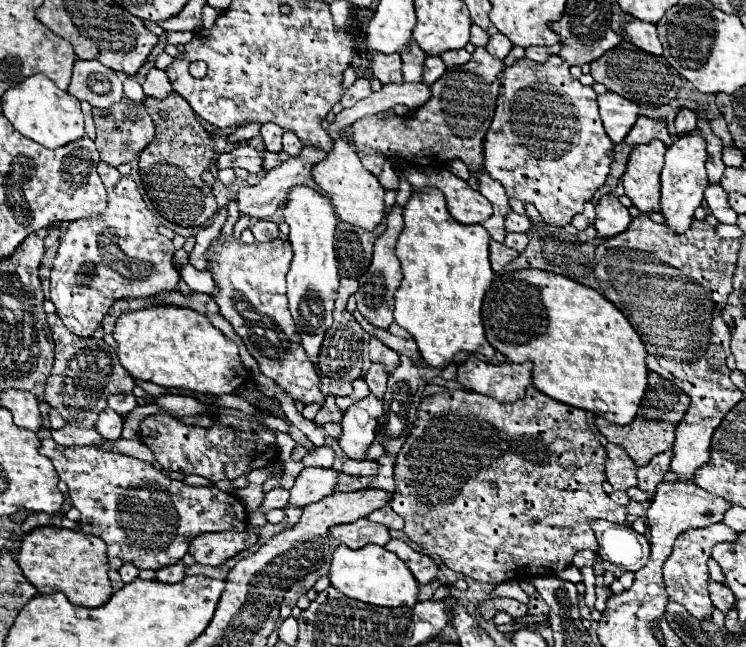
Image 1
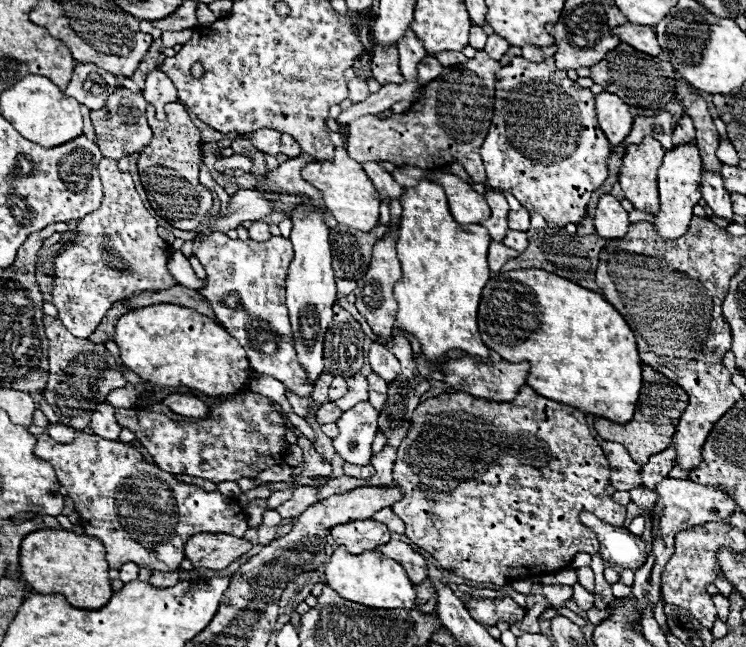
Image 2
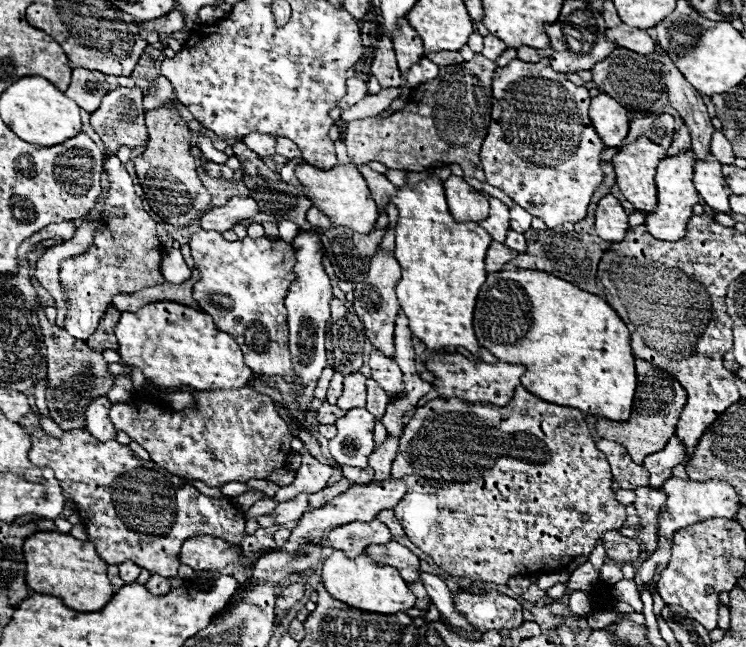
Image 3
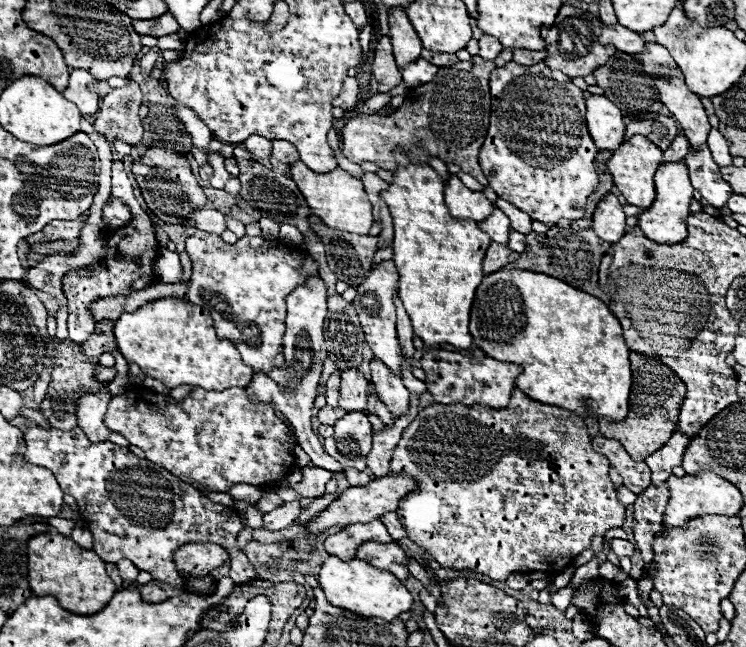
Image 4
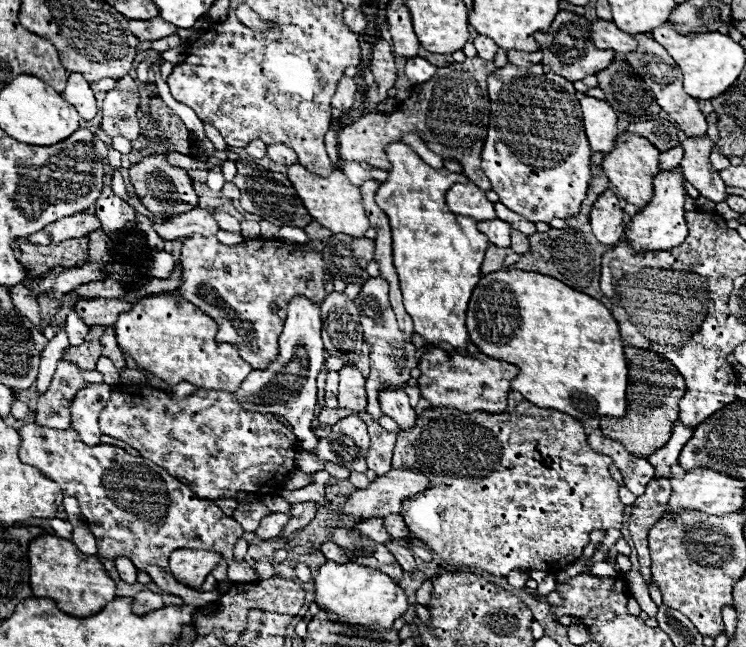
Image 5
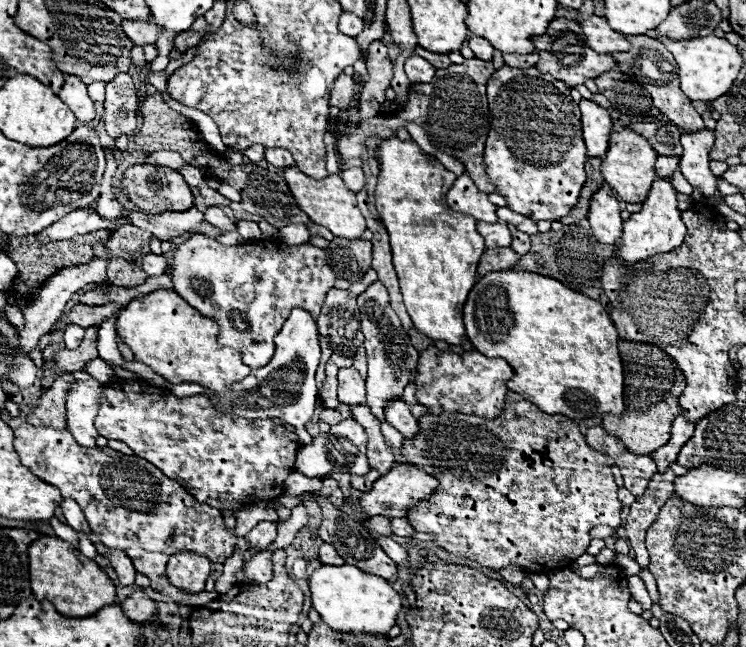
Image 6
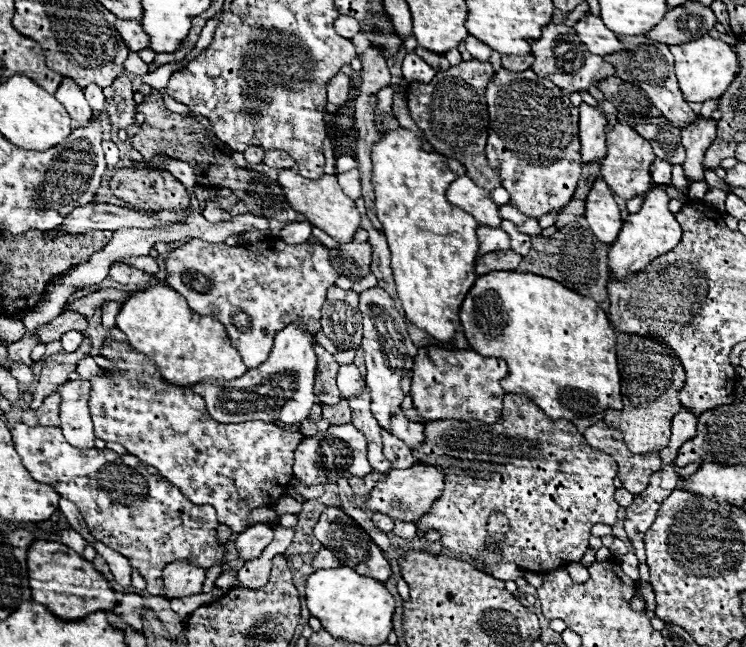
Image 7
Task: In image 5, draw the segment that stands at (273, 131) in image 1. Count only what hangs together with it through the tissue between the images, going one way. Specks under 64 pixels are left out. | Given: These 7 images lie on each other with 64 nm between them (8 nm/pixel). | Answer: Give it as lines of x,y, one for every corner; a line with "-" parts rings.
252,140
244,150
246,150
246,154
250,154
252,158
264,158
266,156
266,144
264,142
260,142
260,140

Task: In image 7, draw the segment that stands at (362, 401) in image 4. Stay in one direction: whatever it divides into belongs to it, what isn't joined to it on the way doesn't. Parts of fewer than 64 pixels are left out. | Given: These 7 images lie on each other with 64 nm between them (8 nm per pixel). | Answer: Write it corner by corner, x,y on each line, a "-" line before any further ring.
354,364
340,366
336,380
338,380
338,390
340,390
342,400
348,400
356,394
362,394
362,390
364,390
364,380
360,376
360,370

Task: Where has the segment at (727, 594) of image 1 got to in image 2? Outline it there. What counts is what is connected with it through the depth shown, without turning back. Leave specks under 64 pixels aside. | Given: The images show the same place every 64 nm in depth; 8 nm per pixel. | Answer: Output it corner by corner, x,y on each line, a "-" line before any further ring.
714,594
714,596
712,596
712,600
714,600
714,604
716,604
718,616
720,616
722,620
726,620
726,618
728,618
728,608
730,608
730,600
728,600
728,596

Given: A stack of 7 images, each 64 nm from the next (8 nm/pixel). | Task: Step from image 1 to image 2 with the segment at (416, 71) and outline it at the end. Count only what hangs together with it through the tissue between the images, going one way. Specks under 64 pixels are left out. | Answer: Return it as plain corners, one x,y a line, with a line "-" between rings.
408,30
408,34
398,42
398,52
400,52
400,70
404,80
414,82
418,74
418,64
428,54
424,54
424,46
420,46
420,40
416,38
416,34
412,34
412,30

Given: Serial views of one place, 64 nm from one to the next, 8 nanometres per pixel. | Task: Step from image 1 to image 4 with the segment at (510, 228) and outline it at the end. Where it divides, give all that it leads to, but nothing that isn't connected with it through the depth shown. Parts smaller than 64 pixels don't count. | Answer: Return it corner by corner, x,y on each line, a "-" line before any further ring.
502,198
496,200
496,206
500,206
504,214
512,220
512,230
520,230
522,234
528,234
532,230
532,218
528,218
528,214
524,214
522,210
516,210
516,206
512,206
510,202
504,202

